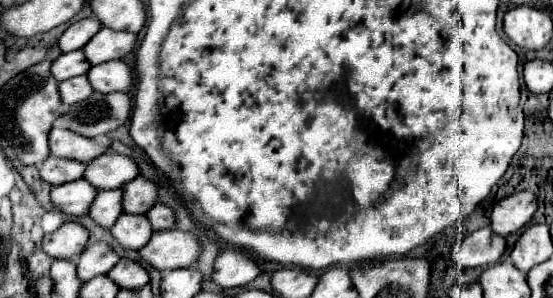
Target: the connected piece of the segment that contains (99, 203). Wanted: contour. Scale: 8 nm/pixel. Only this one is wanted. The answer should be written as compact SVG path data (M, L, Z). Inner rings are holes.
M101 190L97 192L89 216L93 218L95 224L103 228L111 228L121 214L121 190Z

